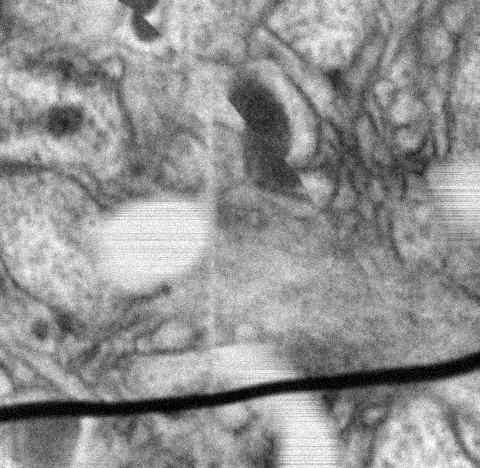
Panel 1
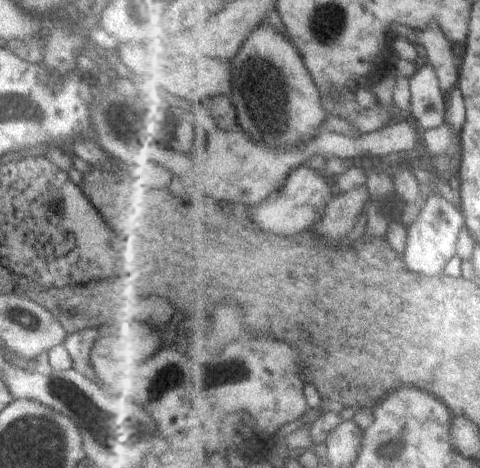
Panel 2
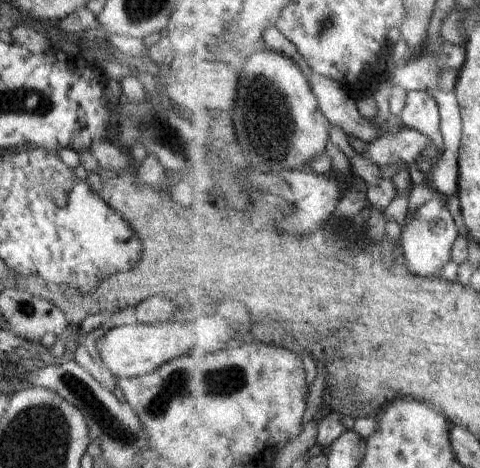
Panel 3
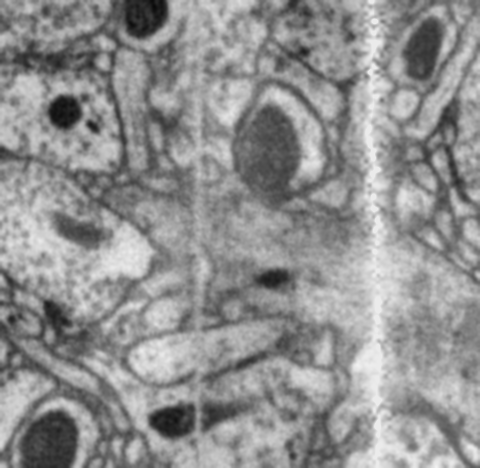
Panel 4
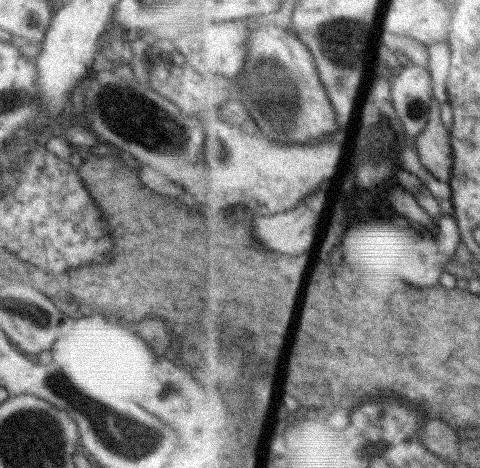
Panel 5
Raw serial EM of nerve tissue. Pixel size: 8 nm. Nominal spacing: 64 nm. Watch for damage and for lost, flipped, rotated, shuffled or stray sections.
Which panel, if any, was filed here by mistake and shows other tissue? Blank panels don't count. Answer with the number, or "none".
none

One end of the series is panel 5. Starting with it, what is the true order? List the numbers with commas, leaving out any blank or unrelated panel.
5, 2, 3, 1, 4

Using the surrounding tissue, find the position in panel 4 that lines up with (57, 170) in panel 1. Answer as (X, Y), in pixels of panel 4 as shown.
(45, 161)

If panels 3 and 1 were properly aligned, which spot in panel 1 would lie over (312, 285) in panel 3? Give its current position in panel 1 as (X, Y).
(325, 310)

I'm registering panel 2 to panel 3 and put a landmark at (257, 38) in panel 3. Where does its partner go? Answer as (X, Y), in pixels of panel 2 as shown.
(257, 29)

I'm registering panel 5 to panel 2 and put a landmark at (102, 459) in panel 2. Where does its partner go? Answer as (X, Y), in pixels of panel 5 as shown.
(104, 451)

